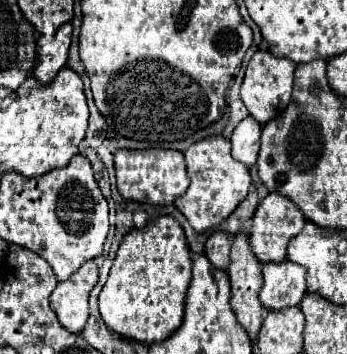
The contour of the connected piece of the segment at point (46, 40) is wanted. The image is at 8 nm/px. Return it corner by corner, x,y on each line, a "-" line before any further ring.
62,25
54,37
40,37
36,41
38,61
34,65
32,75
40,83
48,83
56,77
56,73
66,65
68,59
68,45
70,45
72,25

